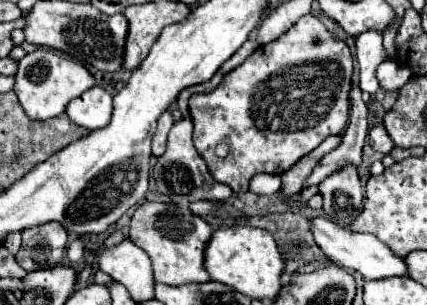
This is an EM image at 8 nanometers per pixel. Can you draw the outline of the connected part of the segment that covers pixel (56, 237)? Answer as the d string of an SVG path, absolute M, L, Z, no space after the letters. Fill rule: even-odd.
M46 223L42 227L30 227L22 231L22 247L16 253L16 261L26 271L48 269L60 265L66 253L68 233L58 223Z

